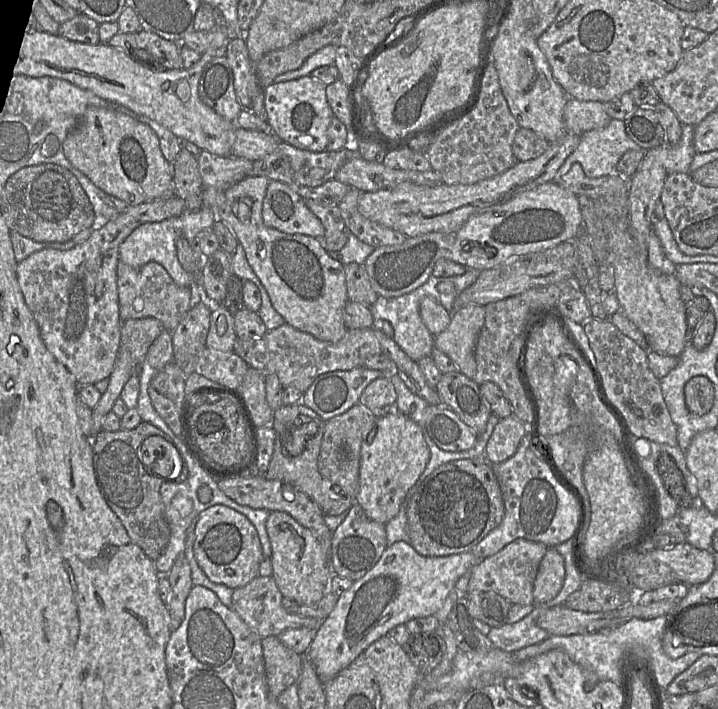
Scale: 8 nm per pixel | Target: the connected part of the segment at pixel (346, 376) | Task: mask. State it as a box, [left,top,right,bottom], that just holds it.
[301,367,381,422]

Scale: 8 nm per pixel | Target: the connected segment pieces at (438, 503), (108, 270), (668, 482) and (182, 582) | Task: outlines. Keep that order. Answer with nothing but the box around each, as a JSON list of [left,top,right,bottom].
[[406,459,504,556],[17,185,231,386],[655,453,695,509],[161,555,193,633]]

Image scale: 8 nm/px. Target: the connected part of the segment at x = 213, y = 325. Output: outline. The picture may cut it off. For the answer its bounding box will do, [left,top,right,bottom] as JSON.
[206,304,236,352]

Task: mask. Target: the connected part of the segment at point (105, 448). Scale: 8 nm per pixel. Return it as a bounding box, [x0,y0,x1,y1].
[91,421,171,561]

